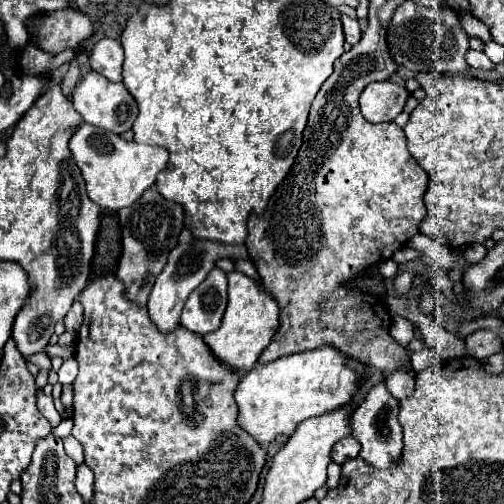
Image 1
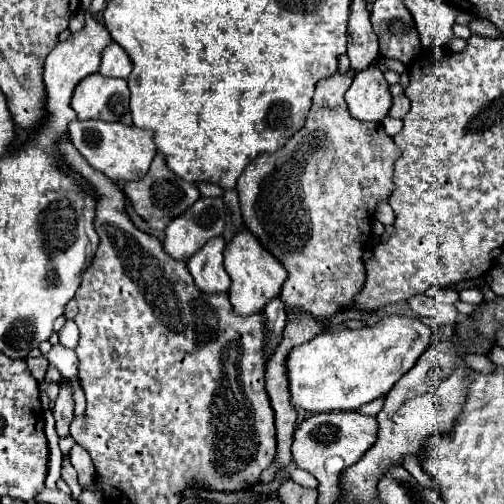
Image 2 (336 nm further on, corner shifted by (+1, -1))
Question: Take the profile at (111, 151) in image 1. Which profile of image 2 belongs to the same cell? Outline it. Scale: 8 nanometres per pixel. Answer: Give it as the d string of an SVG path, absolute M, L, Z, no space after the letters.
M73 120L69 122L69 134L75 148L85 156L85 160L99 172L105 172L115 184L123 186L129 180L139 180L147 174L153 156L157 154L153 132L149 128L127 126L123 122L103 122L103 120Z

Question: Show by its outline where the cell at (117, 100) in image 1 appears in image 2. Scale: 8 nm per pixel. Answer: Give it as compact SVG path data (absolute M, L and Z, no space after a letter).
M89 74L77 84L71 98L71 108L77 112L79 120L99 118L105 122L115 122L129 112L129 88L121 78L107 78Z

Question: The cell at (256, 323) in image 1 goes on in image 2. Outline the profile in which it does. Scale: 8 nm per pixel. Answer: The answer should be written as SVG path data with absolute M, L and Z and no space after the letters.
M239 230L233 240L225 246L225 270L231 276L231 288L229 288L229 298L237 314L249 316L253 312L263 312L267 302L281 292L283 282L287 280L285 266L271 254L261 248L261 242L249 232L249 230Z

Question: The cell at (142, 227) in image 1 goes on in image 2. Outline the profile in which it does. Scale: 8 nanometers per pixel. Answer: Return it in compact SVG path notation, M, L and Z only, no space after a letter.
M157 154L153 158L153 164L151 164L149 172L141 180L125 184L123 192L129 198L129 202L133 204L135 212L139 216L143 216L153 230L163 230L173 218L181 216L181 212L185 212L199 196L197 184L189 184L187 180L181 180L175 172L169 172L169 168L165 164L165 158L161 154Z

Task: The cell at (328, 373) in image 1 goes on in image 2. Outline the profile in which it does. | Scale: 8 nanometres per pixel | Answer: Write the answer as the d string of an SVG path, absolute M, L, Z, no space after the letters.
M399 314L383 316L375 326L363 326L355 330L331 328L289 352L287 376L289 376L289 388L291 388L291 404L295 408L303 408L313 414L337 412L337 410L359 410L363 404L379 396L385 396L393 388L393 384L415 366L415 362L429 348L429 344L431 344L429 326L419 318L407 318Z

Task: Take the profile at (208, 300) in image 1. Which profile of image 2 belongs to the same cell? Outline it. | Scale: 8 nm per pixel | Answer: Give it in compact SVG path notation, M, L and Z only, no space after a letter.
M213 238L209 244L203 244L201 250L197 250L189 258L189 270L195 278L195 284L203 292L227 292L231 278L223 268L223 250L225 240Z

